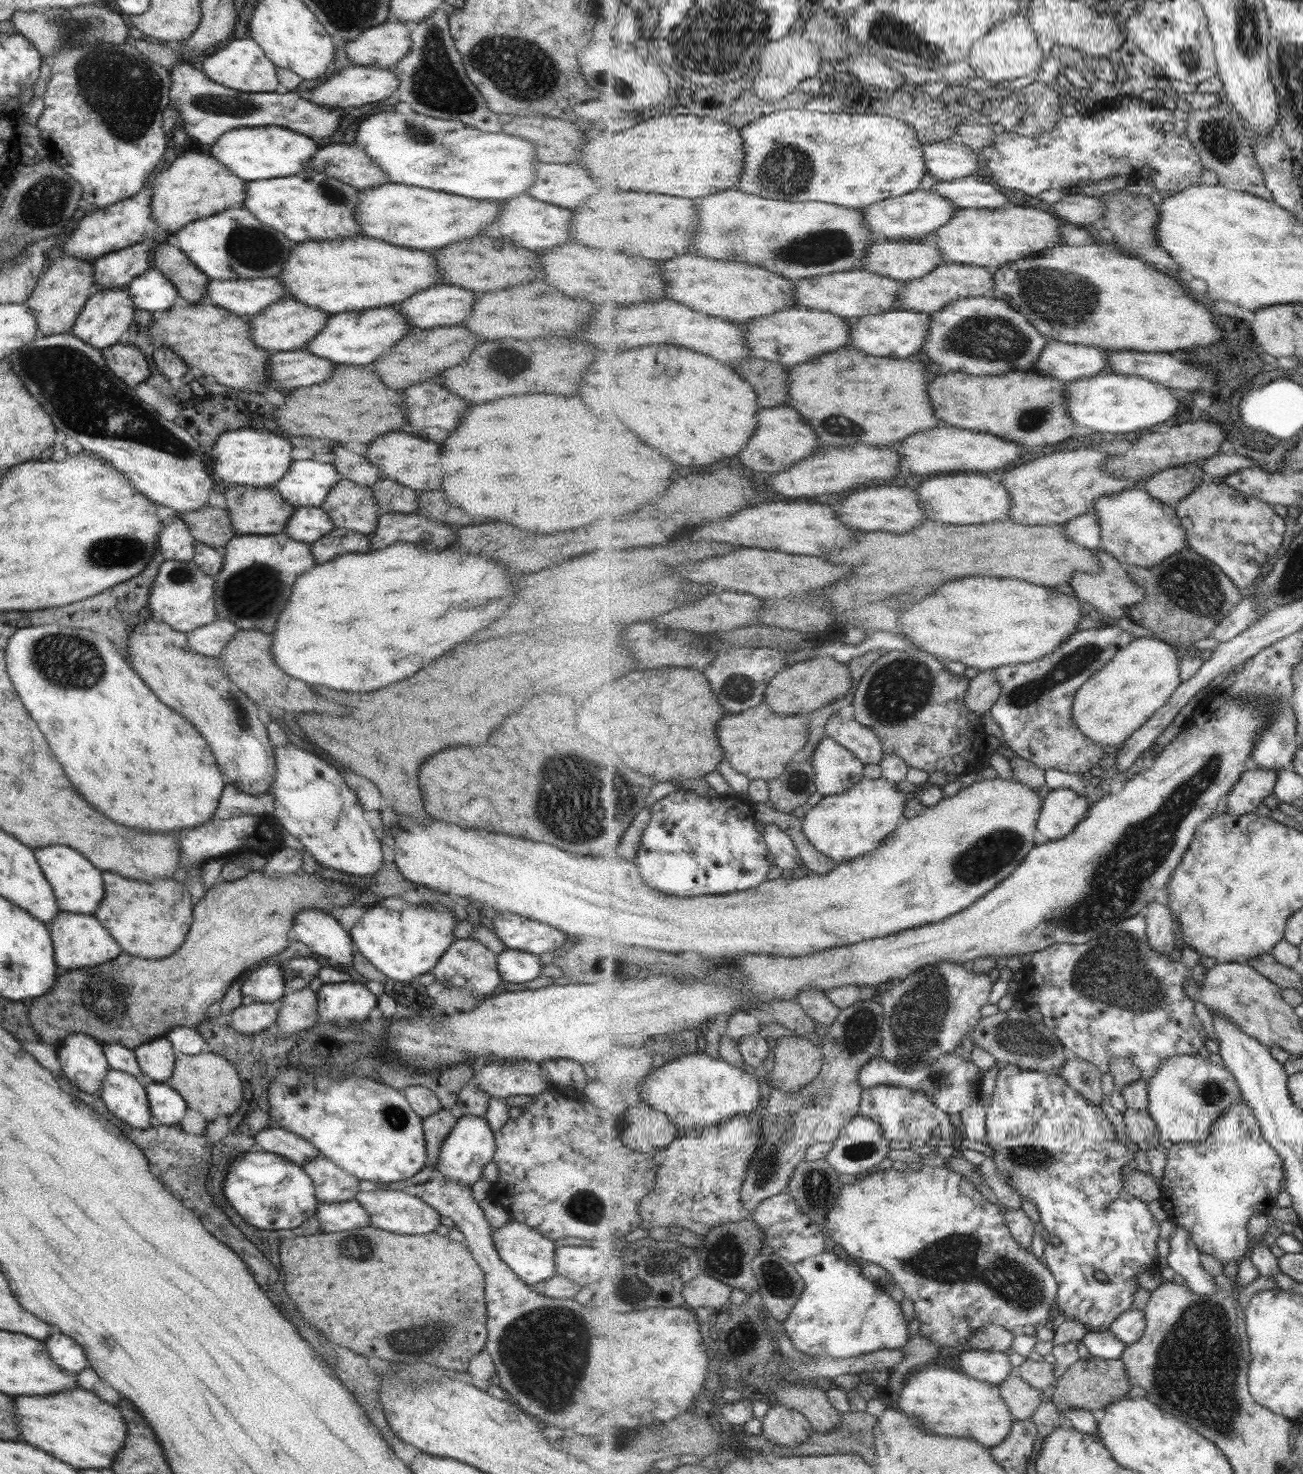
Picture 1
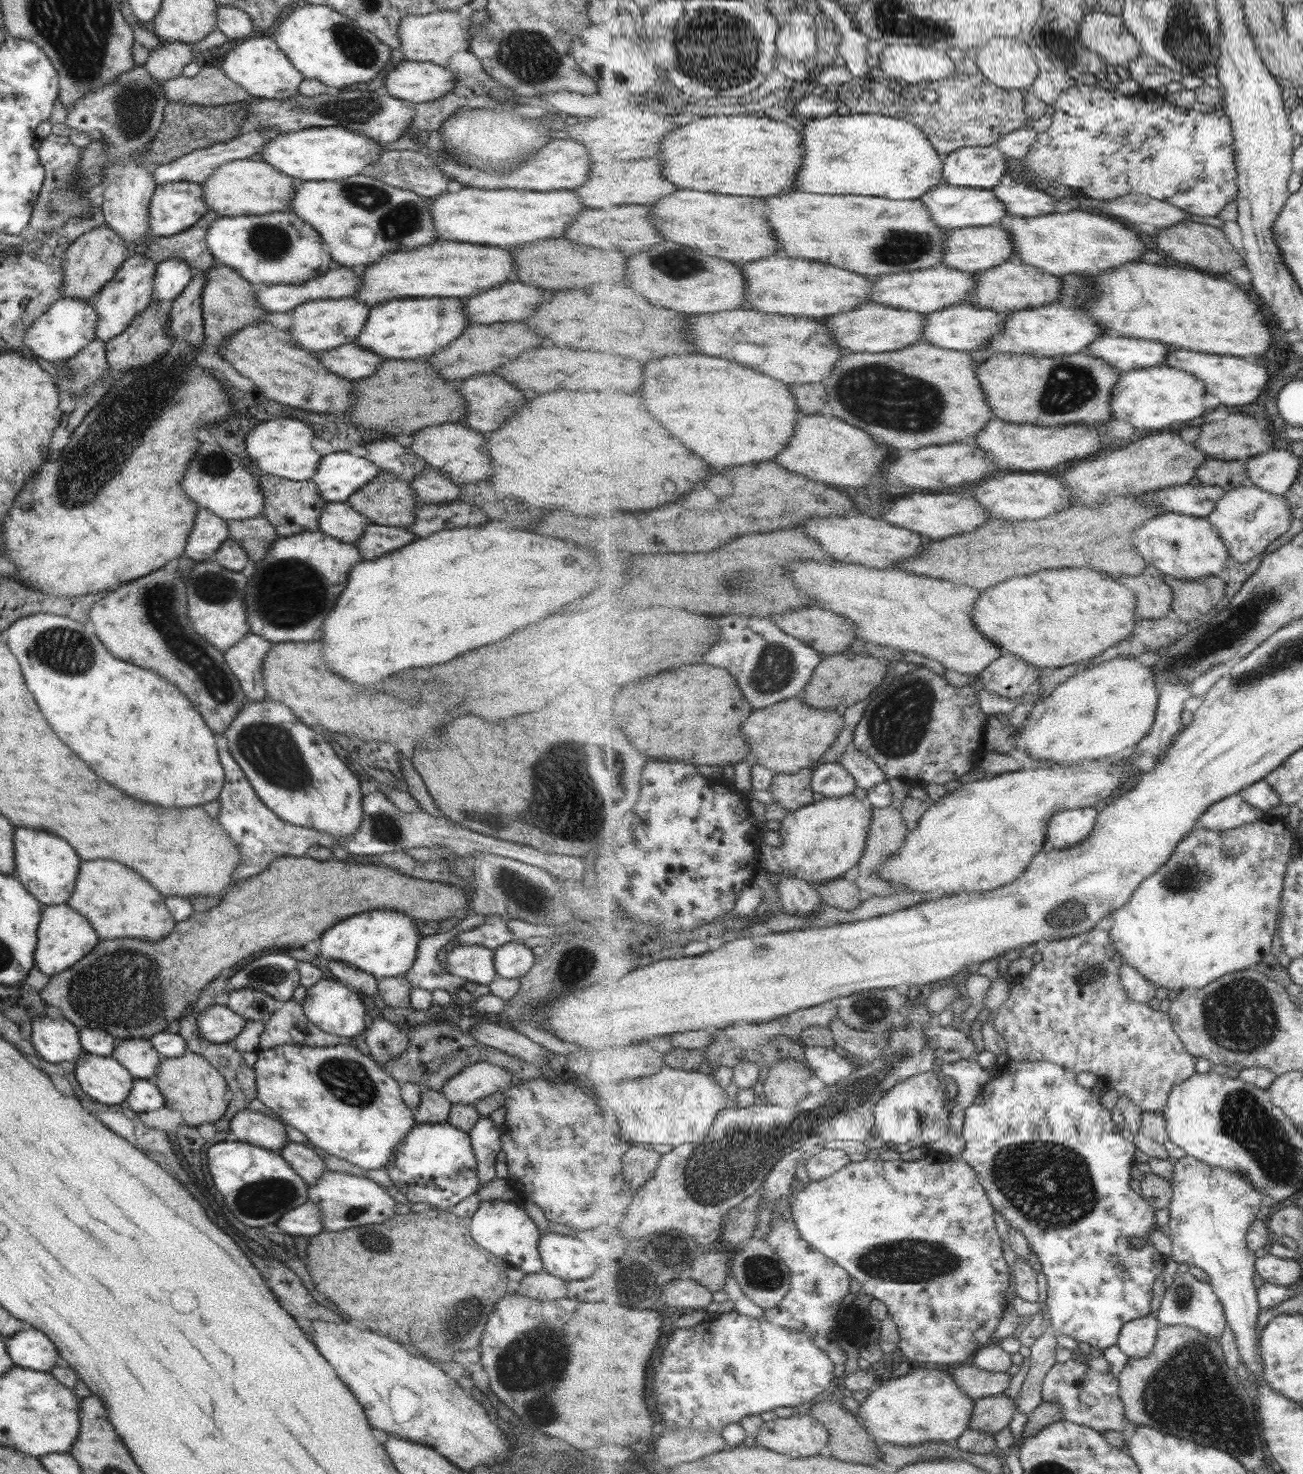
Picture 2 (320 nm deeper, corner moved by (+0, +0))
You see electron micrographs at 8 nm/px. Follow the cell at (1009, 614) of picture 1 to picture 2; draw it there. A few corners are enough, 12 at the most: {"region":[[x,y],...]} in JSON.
{"region":[[1085,567],[985,590],[973,623],[1042,670],[1129,639],[1135,593]]}

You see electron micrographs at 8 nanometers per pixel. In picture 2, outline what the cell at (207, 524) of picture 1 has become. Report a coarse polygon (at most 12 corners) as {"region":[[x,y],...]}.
{"region":[[262,516],[229,520],[248,560],[263,560],[278,536]]}

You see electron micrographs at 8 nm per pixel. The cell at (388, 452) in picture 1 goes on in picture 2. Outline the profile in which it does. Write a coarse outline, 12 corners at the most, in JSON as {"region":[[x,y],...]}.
{"region":[[461,424],[413,434],[409,448],[449,480],[493,474],[485,438]]}

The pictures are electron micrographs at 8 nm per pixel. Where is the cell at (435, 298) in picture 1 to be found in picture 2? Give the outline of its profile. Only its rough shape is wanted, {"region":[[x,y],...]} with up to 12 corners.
{"region":[[500,284],[462,300],[472,324],[533,316],[552,294],[528,284]]}

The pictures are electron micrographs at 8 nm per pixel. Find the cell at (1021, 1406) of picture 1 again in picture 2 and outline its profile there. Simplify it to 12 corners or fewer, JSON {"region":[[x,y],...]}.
{"region":[[1003,1393],[976,1399],[970,1428],[1007,1428],[1017,1398]]}

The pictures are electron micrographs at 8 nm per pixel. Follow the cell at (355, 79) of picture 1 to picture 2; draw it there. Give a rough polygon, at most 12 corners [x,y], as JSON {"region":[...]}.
{"region":[[402,60],[382,91],[410,105],[437,100],[456,85],[446,68]]}

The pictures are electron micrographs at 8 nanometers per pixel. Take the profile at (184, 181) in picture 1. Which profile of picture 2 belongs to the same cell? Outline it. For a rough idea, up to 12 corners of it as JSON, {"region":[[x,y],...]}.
{"region":[[265,162],[199,183],[219,217],[289,210],[298,181]]}

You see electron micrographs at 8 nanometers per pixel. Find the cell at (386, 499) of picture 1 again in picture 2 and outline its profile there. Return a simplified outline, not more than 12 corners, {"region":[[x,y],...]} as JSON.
{"region":[[426,467],[408,482],[418,504],[451,503],[460,486]]}

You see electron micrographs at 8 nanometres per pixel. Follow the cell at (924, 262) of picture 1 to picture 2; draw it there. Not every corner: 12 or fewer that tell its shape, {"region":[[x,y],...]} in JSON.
{"region":[[999,225],[948,229],[944,265],[973,275],[1014,260]]}

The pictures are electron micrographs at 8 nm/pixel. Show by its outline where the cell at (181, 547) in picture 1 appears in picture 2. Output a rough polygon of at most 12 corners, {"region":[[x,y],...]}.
{"region":[[196,509],[184,554],[210,560],[228,537],[226,521]]}

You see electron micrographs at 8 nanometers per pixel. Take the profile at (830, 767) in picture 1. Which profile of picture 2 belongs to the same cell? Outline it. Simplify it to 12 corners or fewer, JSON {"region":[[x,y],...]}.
{"region":[[840,762],[818,764],[812,788],[827,798],[849,796],[855,777]]}

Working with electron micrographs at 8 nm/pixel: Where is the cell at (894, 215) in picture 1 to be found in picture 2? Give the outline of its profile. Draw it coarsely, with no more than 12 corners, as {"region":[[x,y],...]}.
{"region":[[943,182],[919,199],[945,230],[999,225],[991,189]]}

